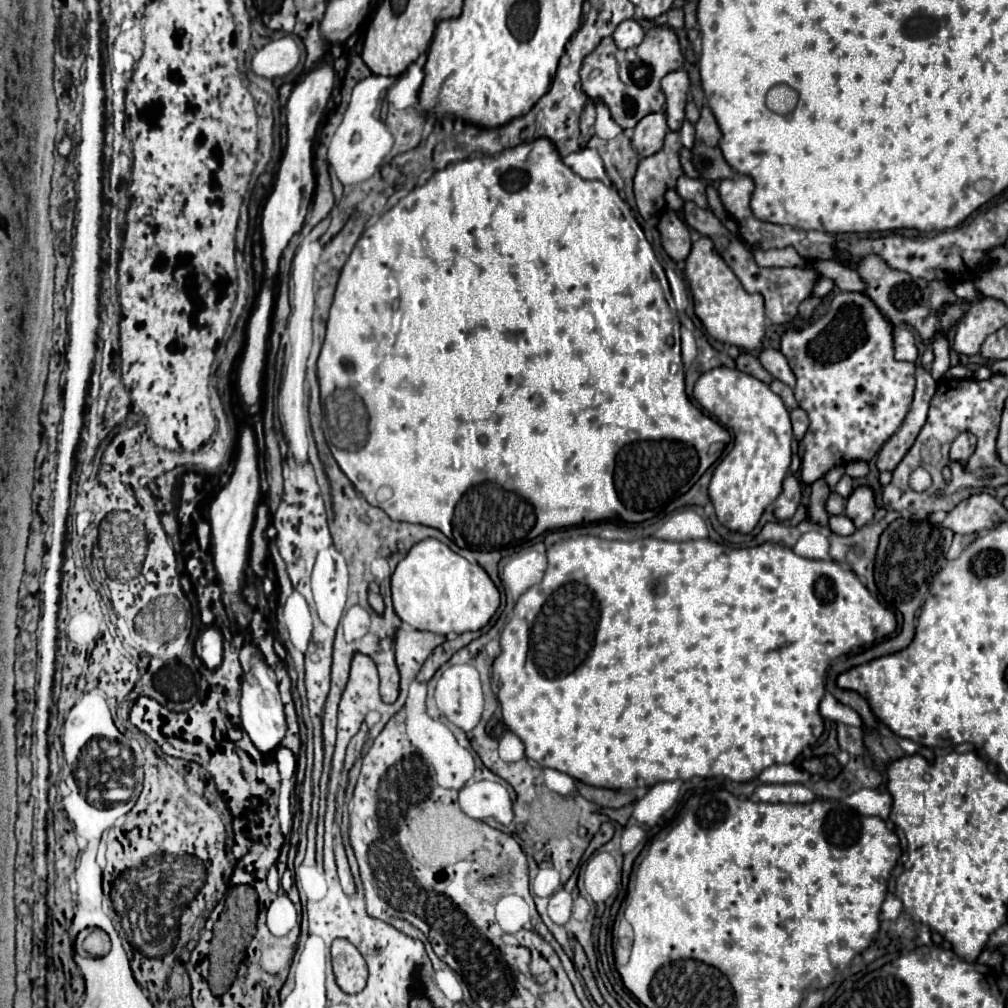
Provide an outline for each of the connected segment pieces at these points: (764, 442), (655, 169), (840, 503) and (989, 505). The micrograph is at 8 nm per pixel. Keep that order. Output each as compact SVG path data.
M716 367L700 375L694 399L704 411L734 431L732 451L714 469L708 493L718 521L730 531L750 533L764 509L776 501L792 457L790 415L780 397L768 385L748 373Z
M688 120L684 121L680 133L668 133L666 135L666 141L664 141L664 147L660 149L660 153L652 155L652 157L646 157L640 161L638 165L638 171L636 171L636 177L634 177L634 195L636 195L636 203L638 203L638 211L644 219L654 219L654 217L660 217L664 211L666 211L666 199L664 199L664 193L668 189L674 189L676 185L676 179L682 173L682 167L680 167L680 161L678 161L678 151L680 147L692 147L695 137L694 124Z
M830 493L828 501L826 501L826 511L828 511L830 515L840 515L840 513L844 513L844 505L846 505L846 501L844 501L840 495Z
M988 493L972 495L970 499L958 503L942 521L942 527L952 529L960 535L980 533L984 529L992 529L998 523L1002 523L1002 517L998 517L998 511L1004 509L998 499L994 499Z

